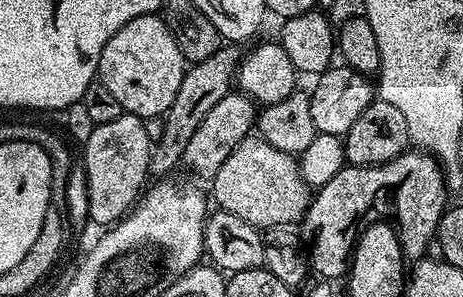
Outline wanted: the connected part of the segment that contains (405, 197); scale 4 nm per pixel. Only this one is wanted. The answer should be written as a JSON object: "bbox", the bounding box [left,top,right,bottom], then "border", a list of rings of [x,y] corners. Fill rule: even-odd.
{"bbox":[302,148,446,280],"border":[[[412,148],[381,166],[349,166],[315,191],[302,219],[302,238],[313,275],[340,280],[347,275],[356,241],[368,226],[385,221],[396,227],[404,257],[425,257],[426,246],[436,236],[440,217],[446,209],[446,183],[439,162]],[[340,278],[340,279],[336,279]]]}

